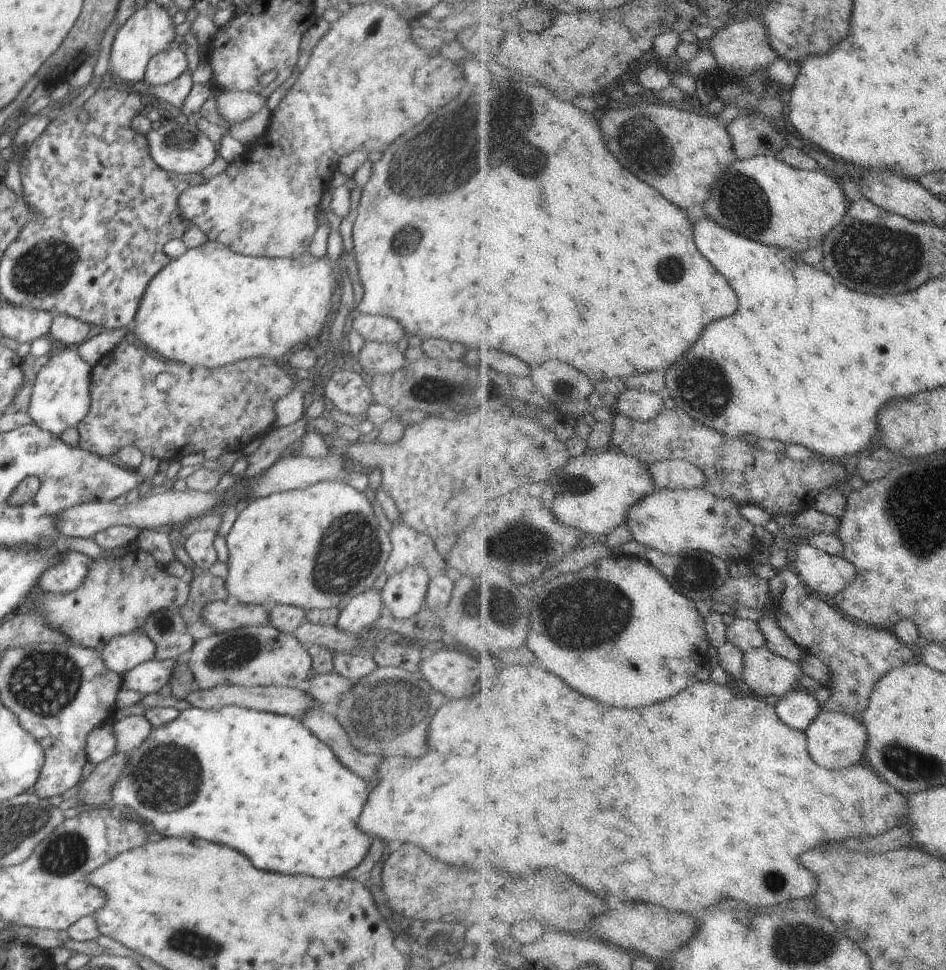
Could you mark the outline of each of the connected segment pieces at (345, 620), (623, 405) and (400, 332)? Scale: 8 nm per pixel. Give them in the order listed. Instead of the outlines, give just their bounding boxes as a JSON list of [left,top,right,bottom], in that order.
[[336,588,383,634],[618,389,666,422],[349,313,406,344]]

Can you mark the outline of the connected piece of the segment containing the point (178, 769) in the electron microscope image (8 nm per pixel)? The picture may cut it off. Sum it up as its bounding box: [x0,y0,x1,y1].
[128,706,372,880]

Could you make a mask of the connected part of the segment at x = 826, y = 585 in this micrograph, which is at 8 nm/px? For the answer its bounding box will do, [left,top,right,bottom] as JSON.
[791,542,861,599]

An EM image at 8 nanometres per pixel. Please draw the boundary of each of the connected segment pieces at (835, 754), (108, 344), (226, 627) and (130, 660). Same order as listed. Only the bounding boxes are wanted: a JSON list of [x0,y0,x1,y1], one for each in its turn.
[[807,712,868,768],[78,327,131,366],[202,600,270,633],[101,630,156,675]]

